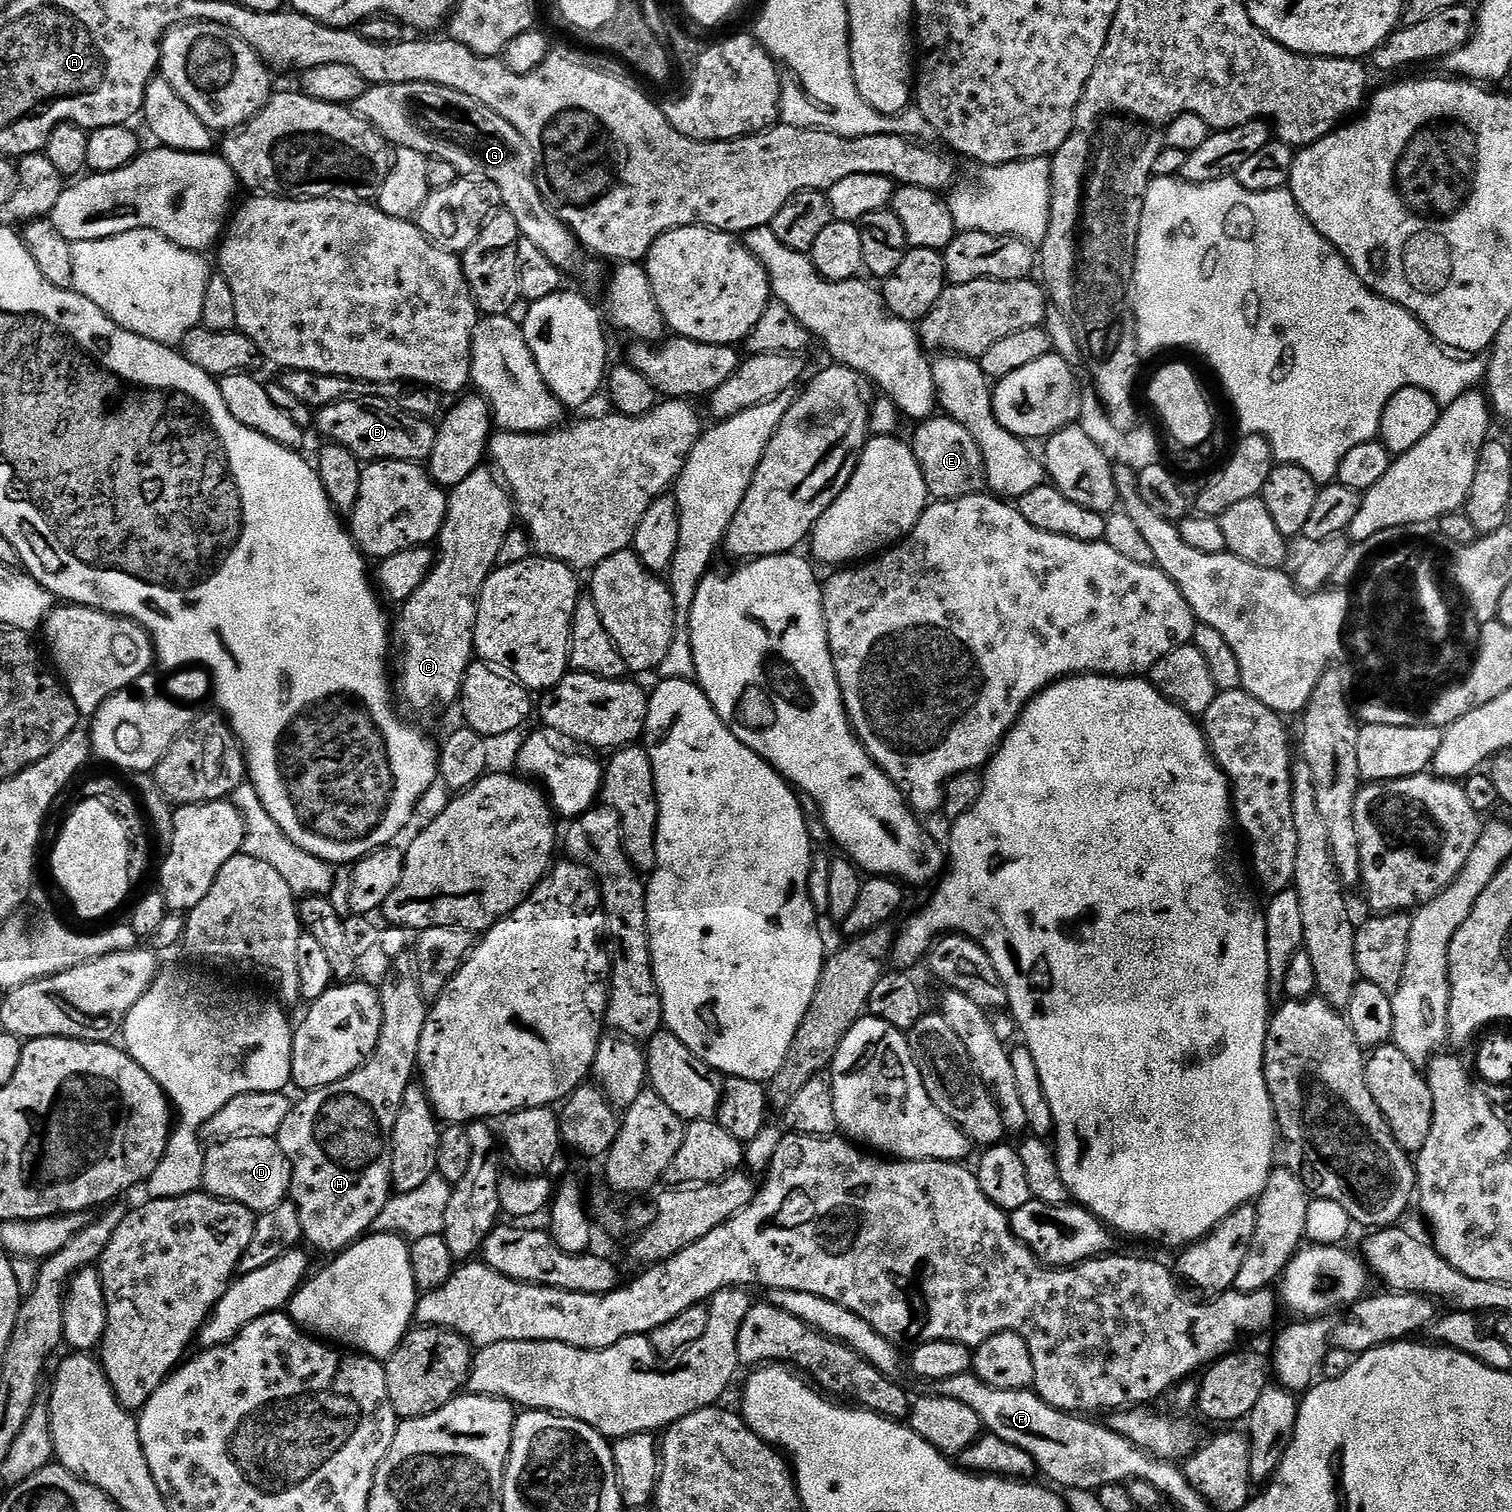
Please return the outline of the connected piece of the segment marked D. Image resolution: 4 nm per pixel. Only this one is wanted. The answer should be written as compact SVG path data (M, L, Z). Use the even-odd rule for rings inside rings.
M224 1138L204 1154L204 1188L218 1200L246 1206L257 1214L289 1199L292 1167L276 1138Z

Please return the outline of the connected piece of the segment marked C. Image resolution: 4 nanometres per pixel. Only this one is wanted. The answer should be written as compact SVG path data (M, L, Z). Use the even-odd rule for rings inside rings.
M481 466L474 470L474 474L470 474L470 478L466 478L466 482L462 482L457 488L448 492L448 509L446 510L446 518L444 525L438 537L438 545L440 544L440 552L435 553L432 573L428 575L422 582L422 586L418 586L418 590L414 590L414 594L409 600L403 601L400 612L400 621L395 621L394 636L400 639L400 677L394 680L394 696L397 701L400 700L412 712L432 712L435 708L440 708L443 704L455 705L460 699L460 687L464 685L464 675L468 669L468 665L473 663L474 649L474 626L476 625L476 607L480 601L480 591L486 582L488 575L497 567L496 559L498 558L498 550L502 550L502 542L506 538L508 531L514 527L514 521L517 519L514 501L505 485L498 479L497 473L491 467Z

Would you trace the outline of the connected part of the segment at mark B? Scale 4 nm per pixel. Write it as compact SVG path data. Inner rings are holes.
M351 396L348 400L339 400L319 409L314 416L314 428L325 436L325 441L340 444L361 462L427 462L432 459L437 425L431 419L416 416L391 400L377 396Z

